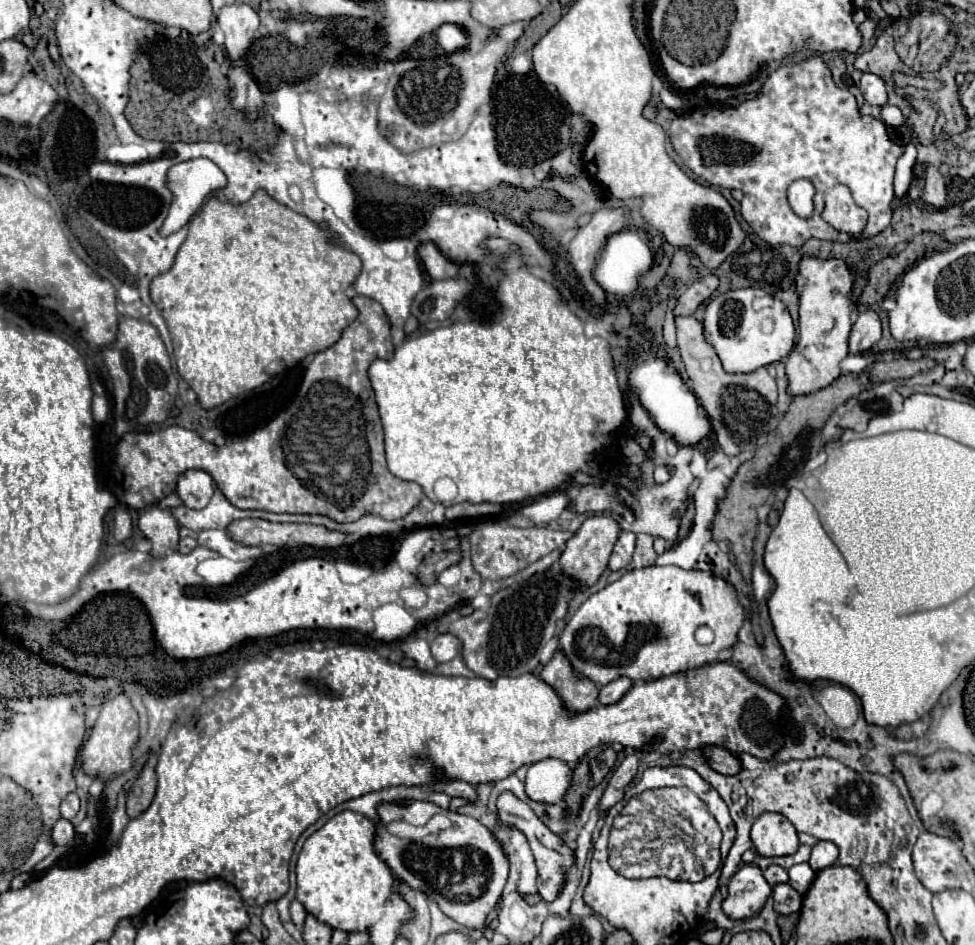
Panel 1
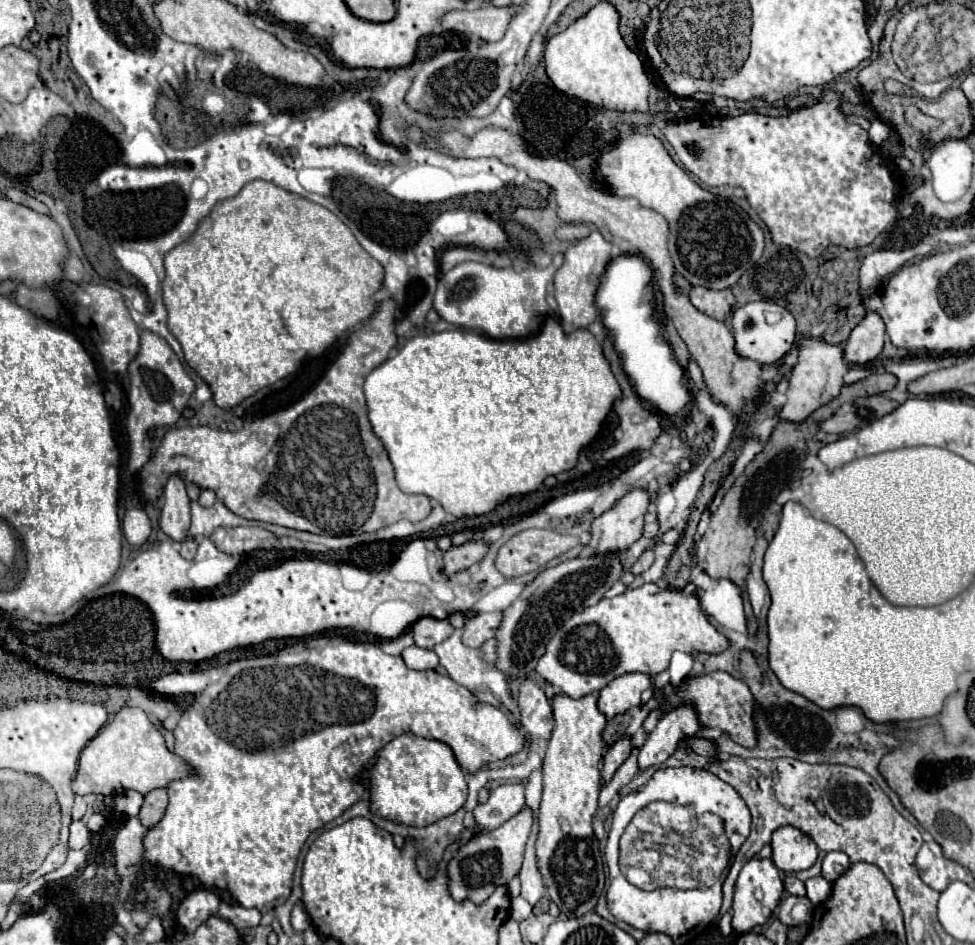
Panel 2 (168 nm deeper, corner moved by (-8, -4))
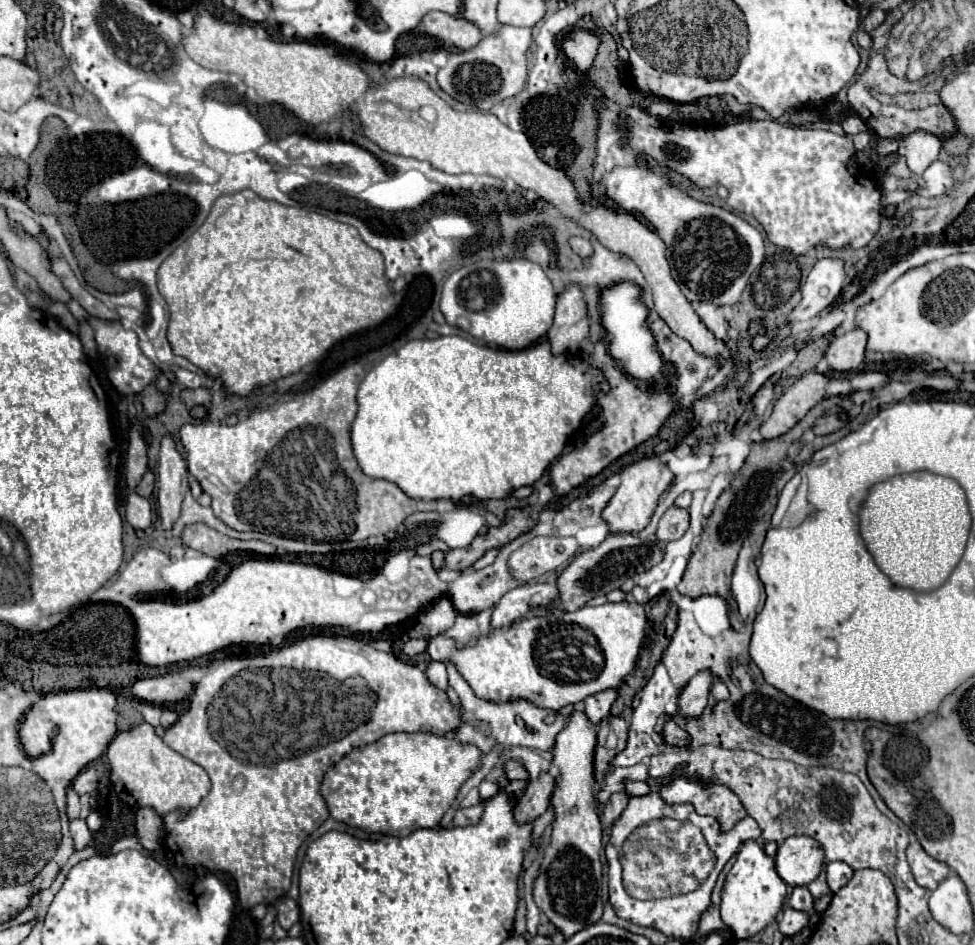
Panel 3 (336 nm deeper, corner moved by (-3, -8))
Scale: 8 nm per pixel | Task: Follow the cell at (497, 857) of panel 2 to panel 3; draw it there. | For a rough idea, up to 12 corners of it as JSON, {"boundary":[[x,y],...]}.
{"boundary":[[549,772],[527,784],[515,820],[537,820],[549,808],[555,778]]}

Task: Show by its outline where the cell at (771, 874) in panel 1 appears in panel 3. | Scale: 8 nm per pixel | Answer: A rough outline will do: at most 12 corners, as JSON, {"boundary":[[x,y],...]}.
{"boundary":[[805,886],[793,888],[789,906],[811,914],[815,898]]}

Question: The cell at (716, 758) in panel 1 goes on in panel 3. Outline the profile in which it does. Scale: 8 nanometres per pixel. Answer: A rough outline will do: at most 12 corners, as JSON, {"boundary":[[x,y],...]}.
{"boundary":[[673,718],[665,720],[665,744],[687,746],[689,734]]}

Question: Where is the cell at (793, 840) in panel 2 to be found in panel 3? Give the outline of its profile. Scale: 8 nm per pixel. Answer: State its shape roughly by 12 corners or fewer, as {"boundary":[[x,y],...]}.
{"boundary":[[809,836],[779,844],[775,864],[789,886],[819,876],[825,852]]}

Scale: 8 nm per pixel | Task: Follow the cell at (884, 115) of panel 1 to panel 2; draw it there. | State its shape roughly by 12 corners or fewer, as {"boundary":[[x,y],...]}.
{"boundary":[[882,118],[872,122],[868,136],[878,146],[888,138],[892,126]]}

